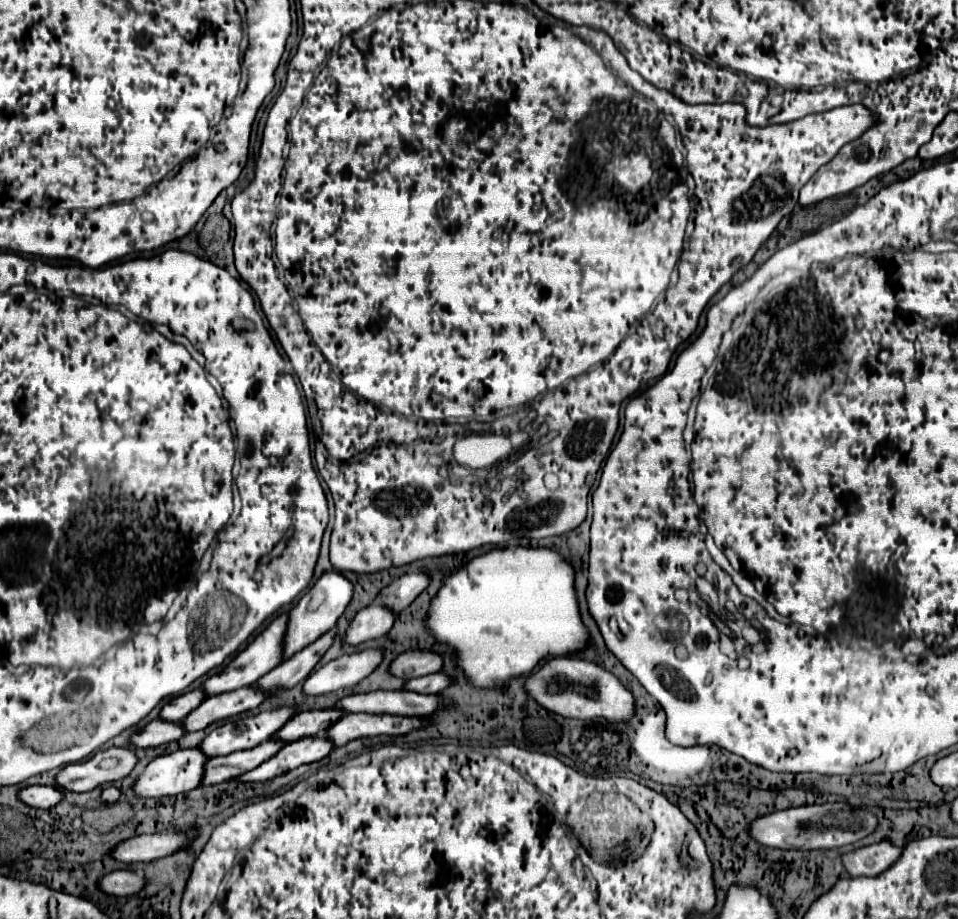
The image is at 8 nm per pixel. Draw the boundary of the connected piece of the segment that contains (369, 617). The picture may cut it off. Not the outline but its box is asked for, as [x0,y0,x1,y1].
[341,605,395,647]

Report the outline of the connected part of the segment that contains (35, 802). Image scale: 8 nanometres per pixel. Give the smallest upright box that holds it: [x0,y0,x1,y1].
[19,785,63,809]

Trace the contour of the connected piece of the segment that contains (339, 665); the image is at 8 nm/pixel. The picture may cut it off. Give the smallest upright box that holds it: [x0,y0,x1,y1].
[303,649,381,695]

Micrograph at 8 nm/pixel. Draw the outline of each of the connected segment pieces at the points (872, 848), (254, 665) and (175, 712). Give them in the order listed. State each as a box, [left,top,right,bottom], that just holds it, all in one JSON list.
[[843,841,901,877],[203,615,287,695],[159,689,205,721]]

